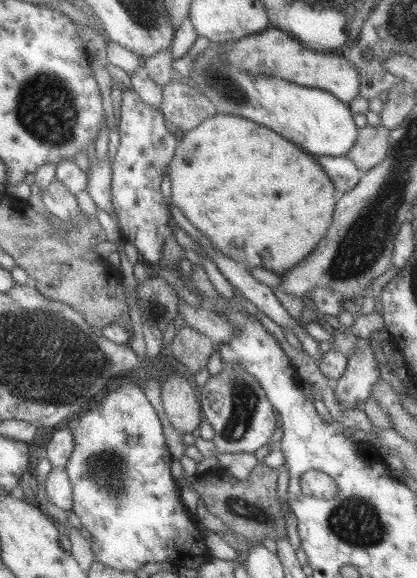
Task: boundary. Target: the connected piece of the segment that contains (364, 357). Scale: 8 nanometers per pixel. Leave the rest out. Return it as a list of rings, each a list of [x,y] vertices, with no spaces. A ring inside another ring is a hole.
[[[360,340],[342,375],[332,382],[334,399],[345,408],[362,409],[372,384],[379,378],[369,340]]]

